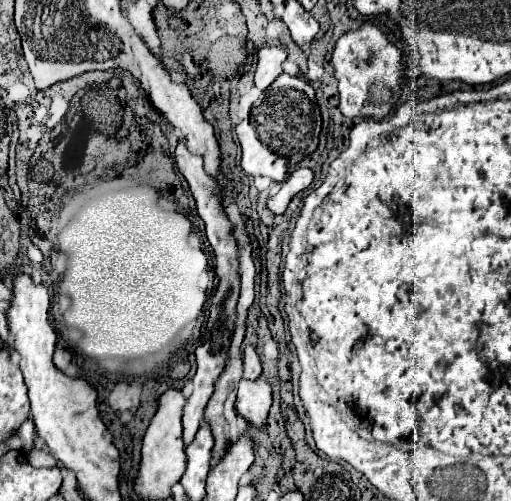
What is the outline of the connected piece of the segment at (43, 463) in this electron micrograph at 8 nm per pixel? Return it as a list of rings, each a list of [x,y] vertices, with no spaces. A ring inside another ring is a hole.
[[[36,450],[27,455],[28,462],[37,468],[41,467],[55,467],[57,466],[57,460],[48,452],[43,450]]]

